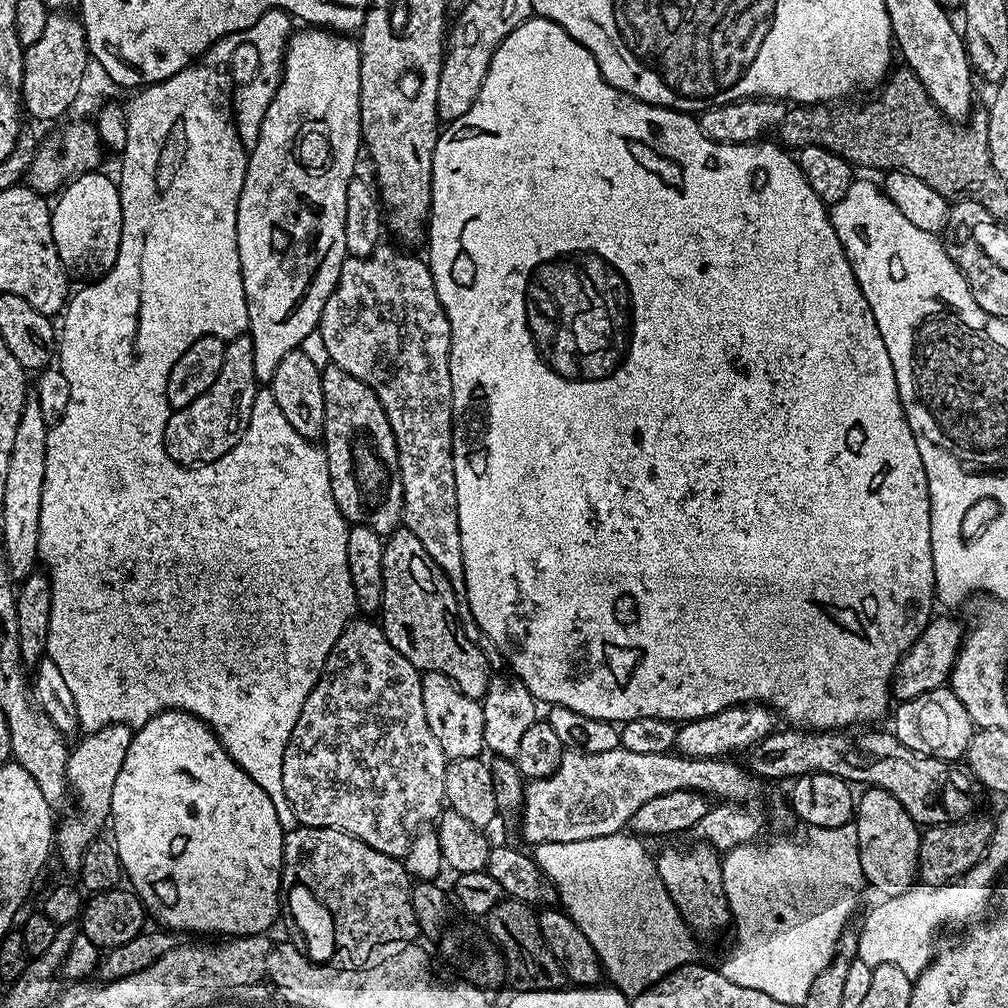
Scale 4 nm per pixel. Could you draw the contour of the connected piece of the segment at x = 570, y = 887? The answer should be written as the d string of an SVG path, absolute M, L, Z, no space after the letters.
M627 831L615 832L609 836L602 838L586 838L582 842L546 842L545 844L535 845L534 859L537 866L544 871L545 876L552 883L555 895L558 897L559 907L567 912L570 919L578 926L578 930L582 930L582 934L590 942L590 946L596 951L596 956L600 959L600 967L603 975L610 979L611 987L617 988L623 992L625 996L631 998L637 996L639 992L645 992L652 984L657 984L667 972L678 970L684 964L691 964L697 959L696 956L696 940L688 923L682 918L682 914L674 906L674 902L670 898L670 894L666 890L666 886L662 886L660 876L654 867L654 856L650 851L644 849L645 841L635 834L629 834Z

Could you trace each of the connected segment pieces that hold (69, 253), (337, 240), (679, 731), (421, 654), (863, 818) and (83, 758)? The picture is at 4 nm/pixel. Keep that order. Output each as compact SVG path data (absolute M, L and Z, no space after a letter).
M104 170L82 172L68 181L55 200L51 205L52 233L58 258L65 269L73 277L99 278L106 275L118 258L122 238L122 202L119 183L113 177L111 180Z
M304 26L289 35L284 53L284 79L280 81L278 90L266 110L266 118L262 118L262 130L258 134L258 142L248 152L246 178L242 182L242 194L238 198L236 211L236 241L238 242L238 258L240 273L244 287L244 304L248 307L248 327L254 342L254 374L257 381L270 382L274 378L274 370L278 370L278 362L286 358L286 354L297 351L308 335L317 331L320 315L334 290L340 277L340 271L349 254L346 250L346 186L357 175L356 159L362 156L360 139L360 45L351 35L337 34L331 30Z
M759 702L741 704L734 708L723 708L718 714L706 718L685 720L676 729L675 751L681 756L719 760L731 757L731 752L747 753L755 744L761 744L777 727L777 717L772 710Z
M399 527L384 541L382 554L382 627L384 637L421 673L446 674L466 694L483 701L490 679L488 656L464 633L456 617L456 595L446 574L426 554L426 546L414 538L409 528Z
M865 787L854 808L854 827L867 887L877 888L887 898L907 892L918 880L921 829L906 814L902 802L881 788Z
M108 722L97 727L94 732L81 735L75 741L77 744L71 745L66 762L66 778L71 795L74 797L74 806L76 802L76 809L61 824L59 821L54 832L54 852L57 857L60 855L65 870L72 872L72 874L79 873L82 858L86 854L90 842L97 840L103 833L100 831L103 828L105 831L106 825L109 823L112 814L112 799L114 798L114 782L118 782L118 773L122 771L122 762L126 762L126 754L130 751L133 731L127 722Z

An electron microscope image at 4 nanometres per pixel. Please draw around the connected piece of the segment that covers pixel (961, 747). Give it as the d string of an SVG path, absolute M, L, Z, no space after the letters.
M951 687L935 688L913 700L901 700L895 708L896 717L890 728L902 746L949 762L959 761L965 755L974 725L970 714L966 714L966 706L958 702Z

